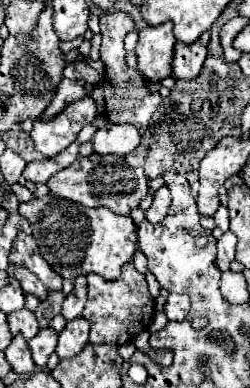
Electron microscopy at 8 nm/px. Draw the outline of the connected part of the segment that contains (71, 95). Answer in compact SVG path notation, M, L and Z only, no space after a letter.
M62 78L62 82L58 84L58 90L56 90L56 96L52 98L52 104L40 114L40 120L50 120L60 110L64 110L68 104L72 104L72 102L84 98L84 96L86 96L86 92L84 92L84 82L82 80L70 82L66 78Z

